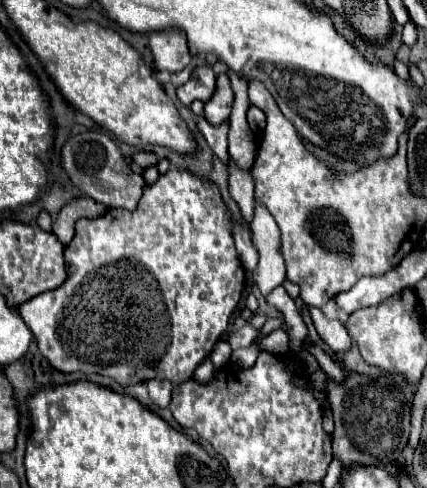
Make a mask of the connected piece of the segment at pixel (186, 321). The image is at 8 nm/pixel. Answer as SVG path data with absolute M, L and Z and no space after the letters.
M171 168L167 174L159 176L159 180L155 184L147 186L143 190L143 196L141 196L135 210L131 210L131 212L109 210L107 214L103 214L97 220L81 218L75 226L75 236L73 236L71 244L65 248L65 262L69 266L67 282L55 290L49 290L45 294L37 294L37 296L29 298L27 302L23 302L21 306L17 306L19 316L27 322L29 330L33 332L43 358L47 358L49 364L59 372L77 372L77 370L81 370L81 356L83 356L83 370L81 372L109 376L109 378L117 380L121 386L147 382L149 378L165 378L173 384L181 384L181 382L189 380L193 376L195 368L211 354L215 342L225 334L225 330L229 326L229 318L239 304L243 284L245 284L245 272L239 262L233 234L231 234L231 220L229 222L225 222L225 220L227 220L225 218L225 202L221 200L217 184L209 184L207 180L201 180L193 174L189 174L187 170L179 170L179 168Z

